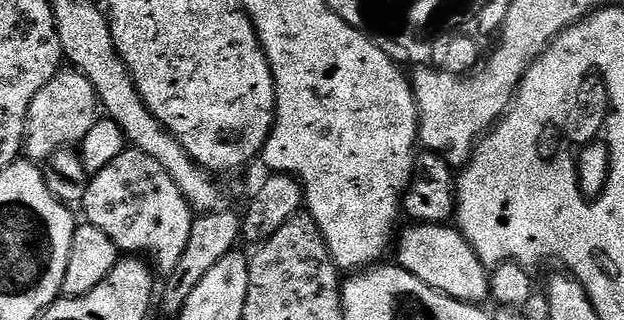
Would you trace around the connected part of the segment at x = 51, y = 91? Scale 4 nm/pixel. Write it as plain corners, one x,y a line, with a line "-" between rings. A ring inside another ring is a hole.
63,68
36,94
28,108
24,154
35,164
45,163
55,153
77,147
100,118
100,103
92,84
74,68

